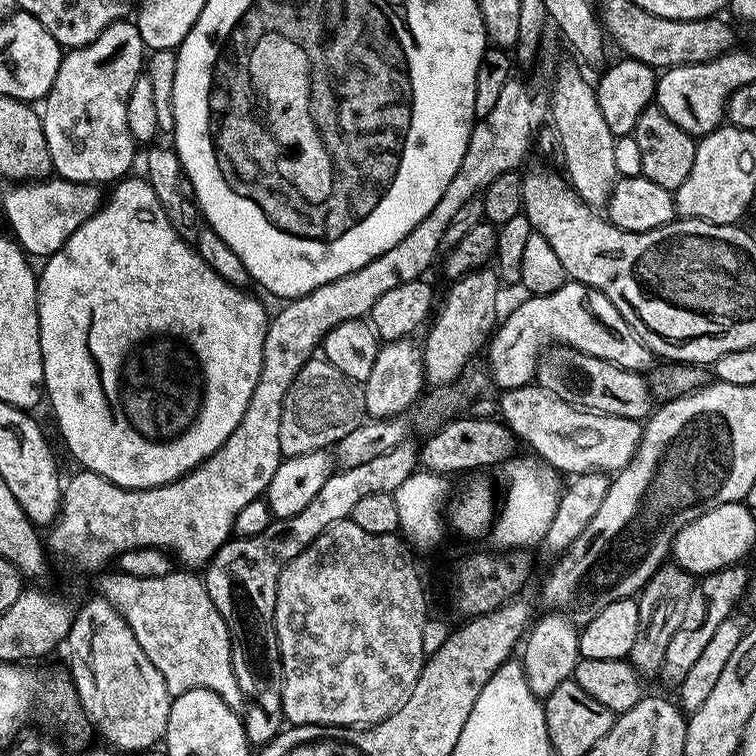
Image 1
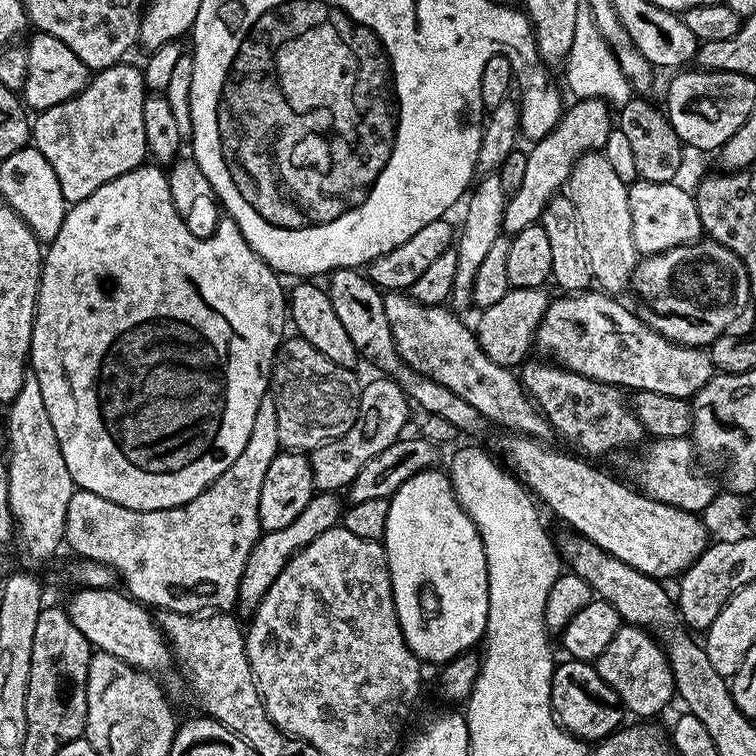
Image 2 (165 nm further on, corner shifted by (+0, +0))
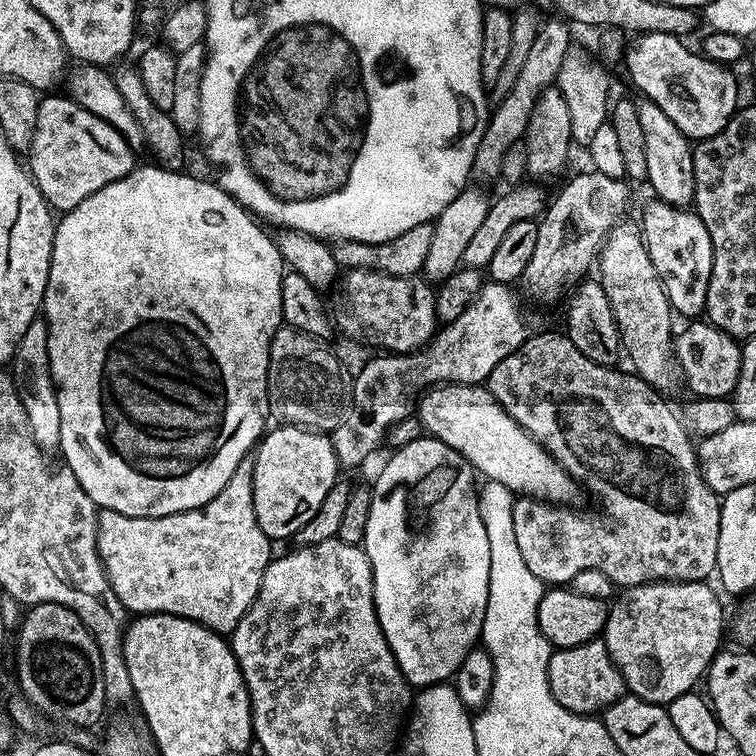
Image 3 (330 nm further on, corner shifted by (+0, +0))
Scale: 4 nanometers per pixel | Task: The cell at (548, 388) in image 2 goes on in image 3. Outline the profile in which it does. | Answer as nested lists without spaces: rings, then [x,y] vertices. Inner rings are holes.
[[[563,331],[560,332],[540,332],[537,336],[529,335],[494,370],[486,381],[488,391],[494,394],[494,398],[510,414],[510,418],[518,423],[533,436],[535,440],[548,451],[551,456],[560,463],[564,469],[572,476],[577,485],[589,488],[596,495],[596,500],[600,503],[600,508],[604,511],[604,516],[591,516],[588,512],[575,512],[572,506],[561,506],[550,504],[546,500],[537,500],[530,496],[520,496],[512,501],[512,513],[514,514],[514,538],[518,541],[518,550],[522,554],[526,567],[533,574],[538,574],[540,581],[546,586],[568,586],[571,585],[574,574],[581,570],[602,570],[606,578],[617,589],[633,588],[643,584],[652,584],[655,580],[678,580],[680,582],[694,582],[695,580],[707,581],[708,575],[711,577],[716,570],[718,562],[718,530],[720,529],[720,506],[721,497],[706,482],[700,473],[700,461],[696,458],[697,445],[690,435],[683,419],[663,400],[661,393],[657,389],[651,388],[639,376],[628,372],[615,372],[617,369],[612,366],[605,366],[598,362],[590,362],[574,342],[568,340]]]

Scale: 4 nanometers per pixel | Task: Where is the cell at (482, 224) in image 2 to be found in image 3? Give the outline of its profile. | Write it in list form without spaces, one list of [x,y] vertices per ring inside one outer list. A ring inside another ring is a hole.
[[[548,18],[541,23],[538,34],[534,38],[534,46],[530,46],[530,54],[522,65],[522,75],[510,91],[495,105],[494,111],[489,115],[488,125],[482,134],[482,142],[478,146],[478,154],[474,154],[472,163],[472,176],[480,180],[496,180],[502,170],[502,157],[506,150],[514,146],[514,142],[524,140],[530,116],[534,114],[534,106],[548,88],[557,83],[562,62],[568,58],[568,49],[573,47],[573,29],[563,19]]]

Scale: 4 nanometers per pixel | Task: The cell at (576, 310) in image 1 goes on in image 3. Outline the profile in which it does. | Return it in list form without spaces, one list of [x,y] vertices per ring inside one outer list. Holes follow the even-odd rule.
[[[692,322],[684,333],[674,340],[674,351],[682,380],[688,383],[691,395],[696,398],[728,398],[731,397],[740,377],[742,354],[741,341],[730,334],[718,330],[707,322]]]

